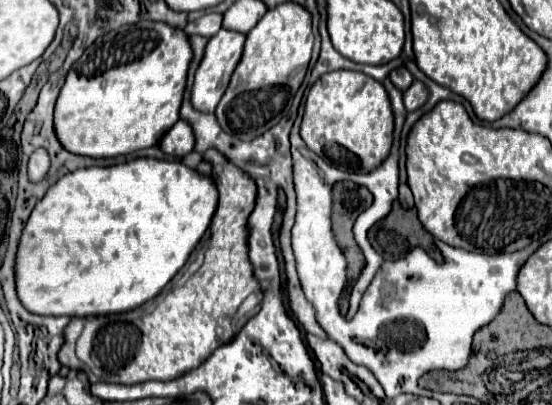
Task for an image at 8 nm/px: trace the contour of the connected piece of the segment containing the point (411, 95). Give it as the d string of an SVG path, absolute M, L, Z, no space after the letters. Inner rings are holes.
M415 80L413 86L411 86L407 92L403 92L403 102L405 102L405 108L407 108L409 112L419 110L419 108L427 102L427 98L429 98L429 90L427 90L427 86L425 86L423 82L419 82L419 80Z

